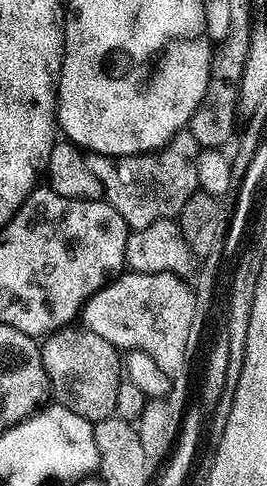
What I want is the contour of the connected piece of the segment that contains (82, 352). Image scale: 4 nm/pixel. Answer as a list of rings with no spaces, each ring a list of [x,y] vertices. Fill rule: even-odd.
[[[65,327],[49,333],[40,345],[40,358],[48,376],[48,387],[55,404],[64,405],[70,412],[85,417],[87,421],[97,422],[113,416],[118,403],[118,387],[122,380],[122,353],[102,335],[94,335],[94,331],[83,327]]]

